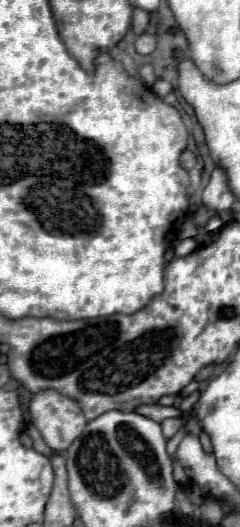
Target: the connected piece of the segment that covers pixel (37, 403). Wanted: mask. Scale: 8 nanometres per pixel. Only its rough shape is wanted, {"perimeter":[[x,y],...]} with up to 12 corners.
{"perimeter":[[59,391],[31,397],[45,443],[63,453],[81,435],[81,407]]}

